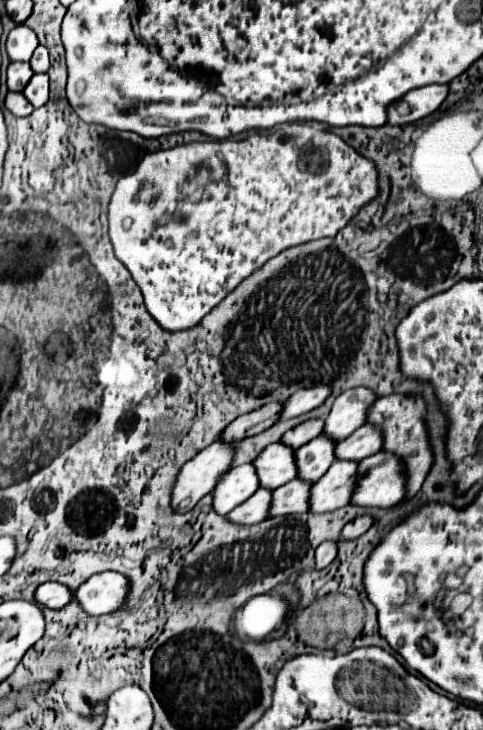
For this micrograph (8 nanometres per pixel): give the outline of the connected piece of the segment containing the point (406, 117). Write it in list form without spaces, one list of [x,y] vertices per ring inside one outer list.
[[[438,83],[420,87],[420,89],[412,89],[402,99],[386,107],[388,123],[390,125],[414,123],[434,113],[440,107],[440,103],[446,99],[446,95],[448,95],[448,85],[438,85]]]

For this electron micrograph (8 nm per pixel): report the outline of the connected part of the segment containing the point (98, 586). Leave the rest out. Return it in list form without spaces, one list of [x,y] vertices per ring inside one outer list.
[[[102,571],[86,579],[78,591],[76,601],[88,615],[104,615],[116,611],[128,593],[128,579],[116,571]]]

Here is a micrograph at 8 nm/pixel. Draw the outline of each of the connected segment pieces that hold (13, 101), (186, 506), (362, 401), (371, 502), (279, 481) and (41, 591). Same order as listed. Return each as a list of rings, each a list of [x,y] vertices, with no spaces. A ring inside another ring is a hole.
[[[8,93],[6,95],[6,109],[16,117],[28,117],[32,113],[30,101],[22,93]]]
[[[212,443],[202,449],[194,459],[184,463],[170,493],[170,507],[176,513],[188,513],[204,495],[212,491],[212,485],[222,473],[230,469],[232,445]]]
[[[356,387],[348,389],[342,395],[336,397],[332,411],[324,419],[324,435],[328,435],[332,441],[342,441],[350,433],[354,433],[358,427],[364,425],[364,413],[366,405],[370,405],[376,399],[376,395],[370,389]]]
[[[376,453],[358,463],[350,505],[390,509],[404,497],[404,467],[388,453]]]
[[[272,443],[260,451],[260,455],[252,461],[260,487],[278,489],[280,485],[284,485],[296,477],[292,453],[294,453],[294,449],[288,449],[282,443]]]
[[[42,583],[42,585],[36,587],[34,597],[36,597],[36,601],[42,607],[60,609],[60,607],[64,607],[72,599],[72,593],[70,593],[70,589],[66,585],[60,585],[60,583]]]

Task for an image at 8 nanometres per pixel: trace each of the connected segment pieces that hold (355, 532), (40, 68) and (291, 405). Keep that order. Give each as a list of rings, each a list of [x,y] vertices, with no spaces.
[[[362,515],[362,517],[356,517],[354,521],[346,523],[342,533],[340,533],[340,541],[352,541],[352,539],[358,539],[360,535],[364,535],[372,525],[372,517],[370,515]]]
[[[38,45],[32,59],[30,59],[30,67],[34,73],[46,73],[48,67],[50,67],[50,61],[48,61],[48,49]]]
[[[318,385],[312,389],[300,389],[298,393],[294,393],[290,399],[286,399],[282,403],[282,411],[278,415],[278,421],[288,421],[288,419],[294,419],[302,413],[316,409],[318,405],[324,403],[324,399],[328,395],[330,395],[330,389],[326,385]]]

